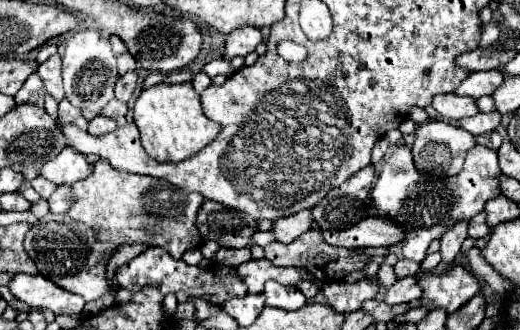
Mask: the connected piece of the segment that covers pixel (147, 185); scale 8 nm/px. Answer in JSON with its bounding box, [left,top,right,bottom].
[69,160,203,260]

